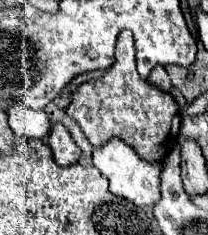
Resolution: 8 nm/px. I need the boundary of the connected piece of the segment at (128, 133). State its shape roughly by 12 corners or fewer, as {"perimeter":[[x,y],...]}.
{"perimeter":[[129,29],[115,63],[65,111],[93,147],[121,137],[147,161],[181,127],[173,97],[139,77]]}

